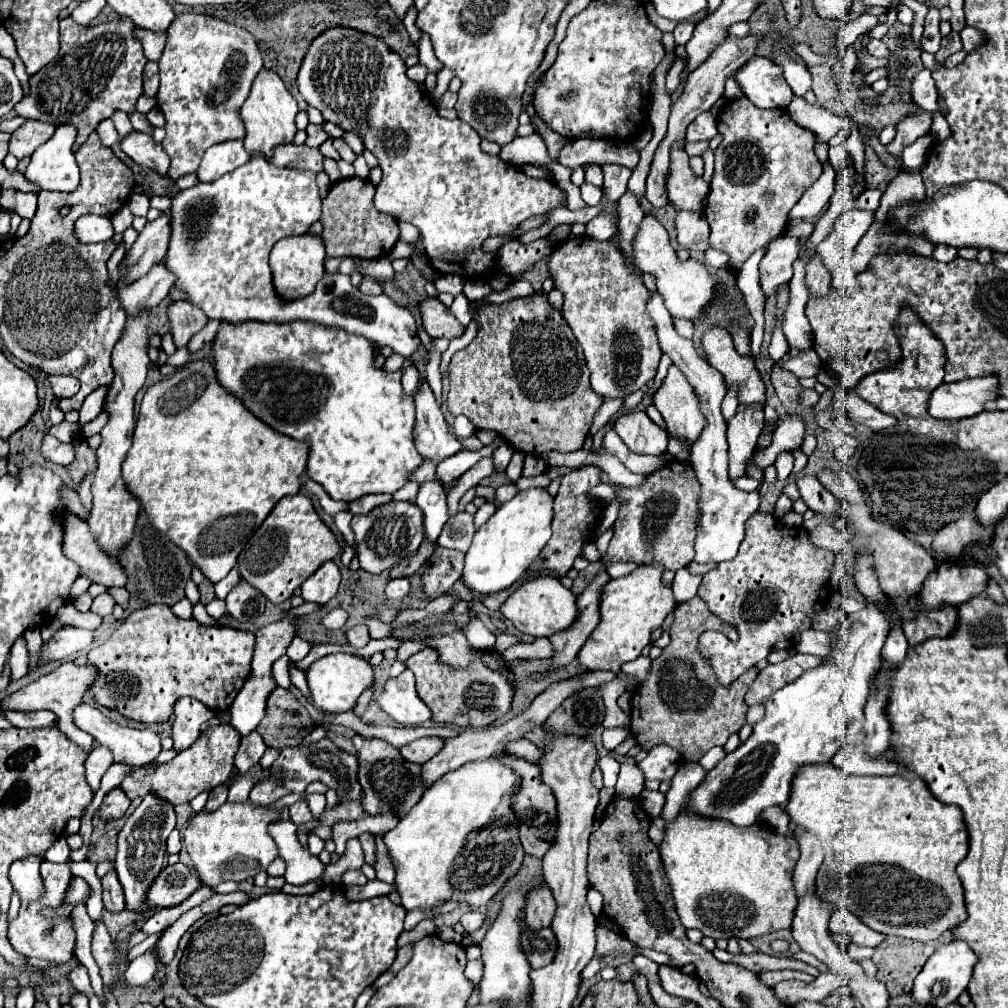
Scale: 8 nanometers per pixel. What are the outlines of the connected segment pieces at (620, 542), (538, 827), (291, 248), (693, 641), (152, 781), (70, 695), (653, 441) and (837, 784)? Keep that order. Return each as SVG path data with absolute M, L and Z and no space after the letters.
M667 462L657 472L649 474L637 488L611 482L607 472L601 474L601 482L613 486L617 490L617 500L621 502L613 526L613 538L603 562L621 560L635 564L663 564L665 570L677 572L693 560L695 522L699 518L699 482L689 462Z
M501 754L501 760L521 776L521 788L513 798L513 806L515 806L515 812L517 812L519 822L521 822L519 836L521 836L521 844L525 848L525 854L535 856L535 858L543 858L545 852L555 842L555 832L557 832L555 796L551 794L551 790L539 778L539 768L535 764L527 762L527 760L521 760L521 758L511 758L507 754Z
M303 234L303 236L291 236L279 240L273 250L271 250L271 270L273 270L273 286L279 298L283 300L299 300L309 296L317 282L325 276L325 250L323 250L323 240L313 234Z
M699 596L677 604L669 628L671 642L667 648L663 648L663 654L651 662L649 678L635 688L631 698L631 732L643 750L651 750L657 744L667 744L681 750L683 760L699 762L707 750L713 746L723 746L727 738L739 732L739 728L745 724L747 704L743 696L757 678L757 670L753 668L753 672L745 672L729 686L721 686L713 668L697 650L699 636L705 630L719 630L729 640L739 638L737 630L715 618Z
M217 724L209 726L199 742L195 746L179 752L171 762L163 766L139 766L135 768L121 784L121 790L133 800L133 798L143 798L147 794L155 794L157 798L177 806L177 804L187 804L193 800L197 794L215 788L223 782L229 780L229 776L235 774L233 766L233 756L239 748L239 734L229 726L229 724Z
M63 662L61 666L57 666L53 672L41 676L39 680L31 682L29 686L21 688L19 692L7 696L3 700L3 710L37 710L37 708L43 708L43 710L51 710L57 718L59 718L59 730L71 738L75 744L83 746L83 750L91 750L91 742L93 738L87 734L87 732L79 732L71 726L71 710L75 706L79 706L83 702L83 696L85 692L91 688L91 684L95 682L95 676L97 676L97 668L87 664L87 666L77 666L73 662Z
M641 410L619 416L615 422L615 432L635 454L661 456L667 452L667 432L651 422Z
M829 762L805 766L795 776L785 810L799 828L809 830L835 846L829 850L829 856L817 874L819 898L833 902L835 908L847 906L863 924L881 934L895 934L919 942L937 940L945 930L955 928L967 918L963 886L955 872L957 864L969 852L969 834L963 812L959 806L939 802L919 776L845 774Z

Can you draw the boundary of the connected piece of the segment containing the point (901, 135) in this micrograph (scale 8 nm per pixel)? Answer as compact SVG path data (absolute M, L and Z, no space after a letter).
M919 110L907 118L903 118L899 124L897 124L897 136L895 140L887 146L887 152L895 154L895 156L901 156L901 150L903 146L915 142L917 138L929 134L931 130L931 124L933 124L933 114L927 112L927 110Z

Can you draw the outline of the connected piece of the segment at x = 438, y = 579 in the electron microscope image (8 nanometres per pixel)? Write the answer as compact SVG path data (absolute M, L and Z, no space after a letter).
M437 546L435 554L427 560L425 572L421 576L423 590L431 600L435 600L437 596L443 596L461 578L463 558L465 554L459 550Z

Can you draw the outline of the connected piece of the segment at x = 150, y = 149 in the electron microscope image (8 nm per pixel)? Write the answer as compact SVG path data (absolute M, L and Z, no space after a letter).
M131 132L127 138L121 140L121 148L137 164L147 166L147 168L155 170L161 176L167 176L171 160L165 154L165 150L161 148L161 144L157 144L151 136L139 134L139 132Z

